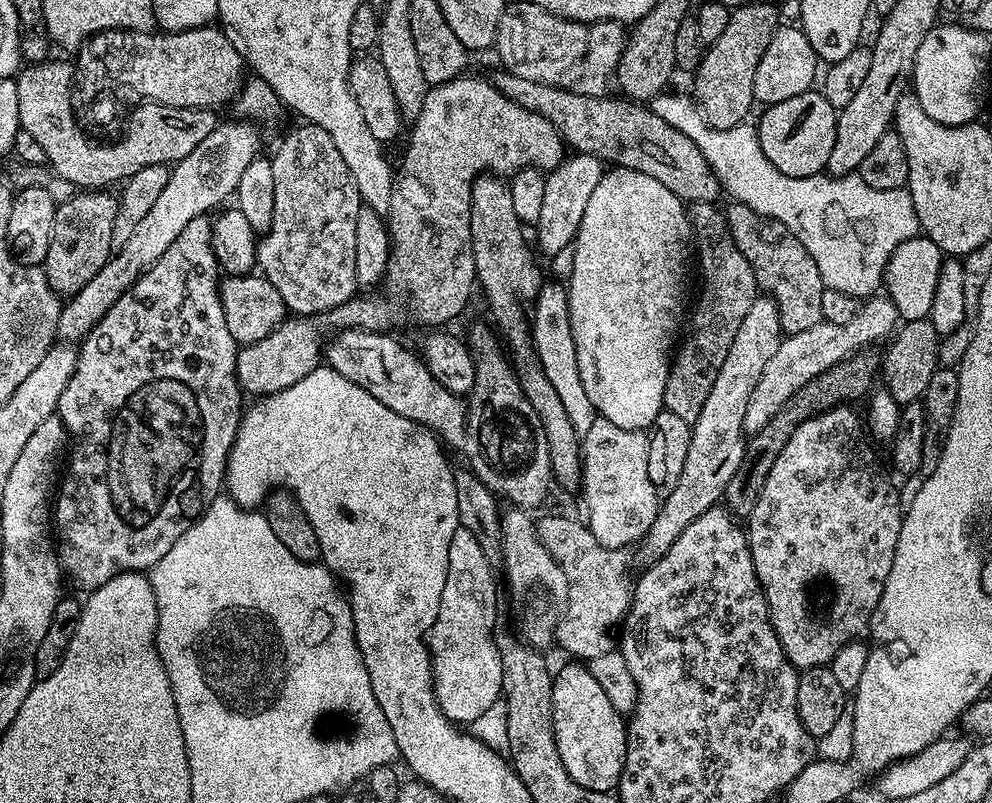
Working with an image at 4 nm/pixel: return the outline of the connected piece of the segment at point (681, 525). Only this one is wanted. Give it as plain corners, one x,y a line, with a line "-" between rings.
757,295
756,300
750,302
749,312
742,317
730,350
726,350
722,370
718,370
718,379
702,405
702,414
691,421
690,454
686,454
678,486
674,486
674,490
670,490
670,494
661,499
654,526
650,526
639,543
638,554
643,565
651,566
661,560
666,550
670,550
670,546
678,542
678,534
682,534
682,530
686,530
686,526
690,526
694,518
702,518
706,510
717,507
723,501
720,499
723,498
728,483
739,474
740,467
744,464
744,423
750,394
754,394
754,386
758,386
758,378
762,378
766,362
770,362
774,350
778,350
781,339
778,306
769,296

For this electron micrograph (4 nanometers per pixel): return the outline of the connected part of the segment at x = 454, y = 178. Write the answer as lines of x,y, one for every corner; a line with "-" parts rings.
471,74
459,76
445,84
429,87
426,102
422,102
422,110
411,128
412,137
408,140
408,149
404,152
404,161
398,164
398,171
395,173
392,182
390,210
386,217
388,238
392,248
390,280
393,280
398,287
405,288
408,291
408,308
422,323
432,324
428,326
444,326
447,325
444,324
447,320
454,319
467,306
468,299
472,296
472,288
474,292
477,287
476,267
474,266
472,239
470,238
470,202
472,201
472,184
476,178
485,174
511,178
516,172
521,172
524,168
554,169
566,158
566,144
561,140
556,127
546,118
542,118
542,114
534,114
534,110
526,110
522,106
518,106
518,102
506,98
502,94
502,90
498,90
491,79
483,80
482,77
471,76

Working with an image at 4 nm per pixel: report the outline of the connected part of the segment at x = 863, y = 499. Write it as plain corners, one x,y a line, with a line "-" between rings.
848,406
826,409
798,425
790,434
789,441
786,442
782,452
771,457
772,465
769,466
768,473
764,476
764,485
761,486
760,493
752,504
748,524
746,520
748,549
752,555
760,589
764,592
768,603
768,616
772,620
772,629
780,640
784,659
797,670
828,666
842,646
846,646
852,640
860,640
869,631
872,615
882,598
884,583
890,574
890,566
894,566
894,550
898,546
898,534
902,530
904,521
906,508
900,503
897,485
895,483
892,485
888,481
887,474
880,469
880,464
876,461
876,452
868,445
869,437
862,427
861,417
859,420
850,409
852,408

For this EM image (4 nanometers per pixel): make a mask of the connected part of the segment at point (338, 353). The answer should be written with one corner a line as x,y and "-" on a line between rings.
347,328
344,332
335,333
329,339
322,352
323,359
326,361
327,367
342,374
342,378
350,378
350,382
354,382
354,386
362,386
370,394
374,394
374,398
378,398
378,402
382,402
382,406
390,406
390,410
394,410
394,414
402,414
402,418
410,418
416,424
423,424
425,428
431,430
436,421
432,400
428,400
428,380
432,375
417,353
415,356
410,349
403,348
394,337
388,335
379,332
365,332
362,328

